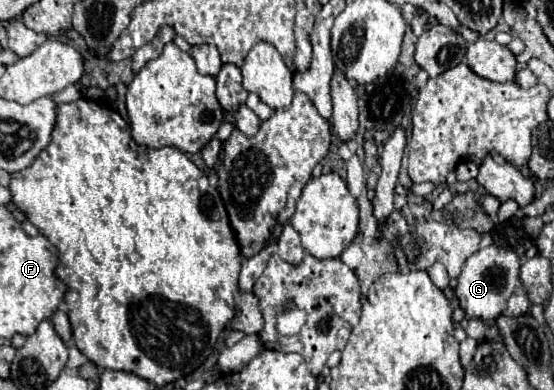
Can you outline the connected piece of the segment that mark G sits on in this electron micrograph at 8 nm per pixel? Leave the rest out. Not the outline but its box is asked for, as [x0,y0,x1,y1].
[456,245,528,323]

